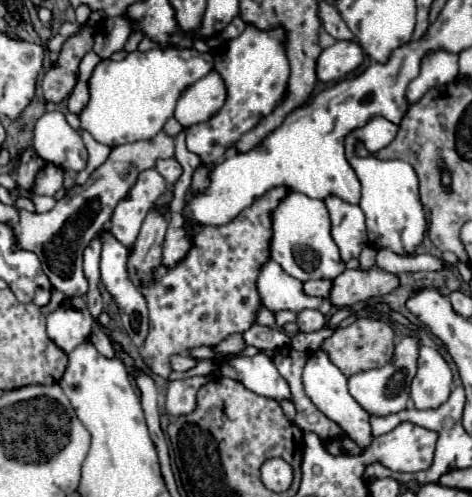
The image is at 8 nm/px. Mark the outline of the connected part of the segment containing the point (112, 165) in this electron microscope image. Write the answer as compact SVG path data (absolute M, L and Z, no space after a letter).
M163 131L147 141L135 141L127 145L113 147L109 159L97 167L83 187L73 187L65 199L57 201L55 207L47 213L37 211L19 211L19 239L17 247L23 251L31 251L39 257L43 273L51 281L51 285L65 293L67 297L85 295L87 279L83 275L83 249L87 243L107 225L115 205L127 197L133 187L139 171L155 165L157 159L173 157L173 139Z

